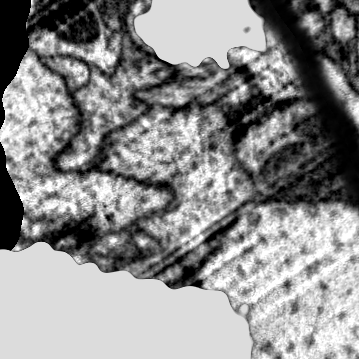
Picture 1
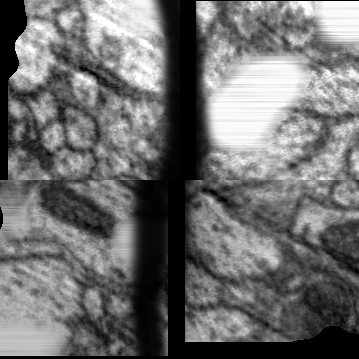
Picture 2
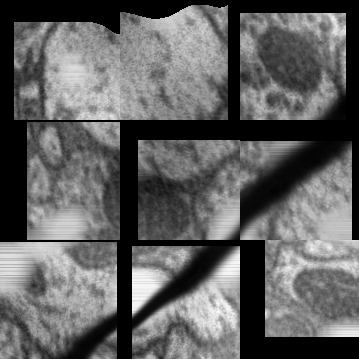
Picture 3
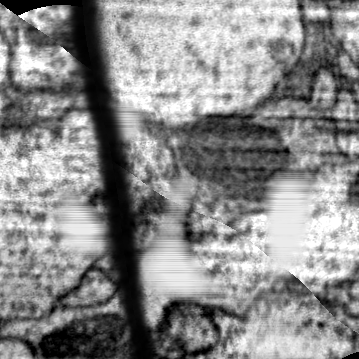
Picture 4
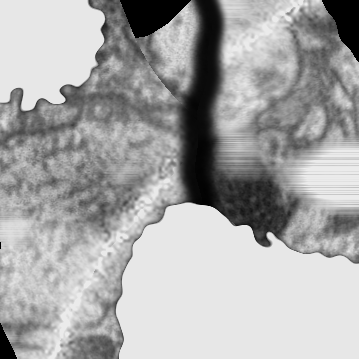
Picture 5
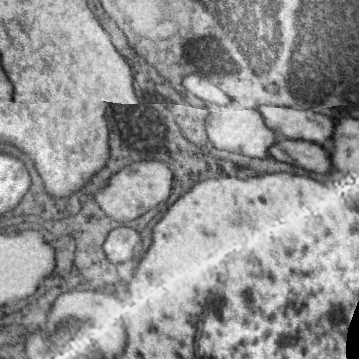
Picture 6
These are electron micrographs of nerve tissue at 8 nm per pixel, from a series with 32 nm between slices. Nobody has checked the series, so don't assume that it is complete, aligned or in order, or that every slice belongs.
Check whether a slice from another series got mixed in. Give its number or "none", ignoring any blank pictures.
6

